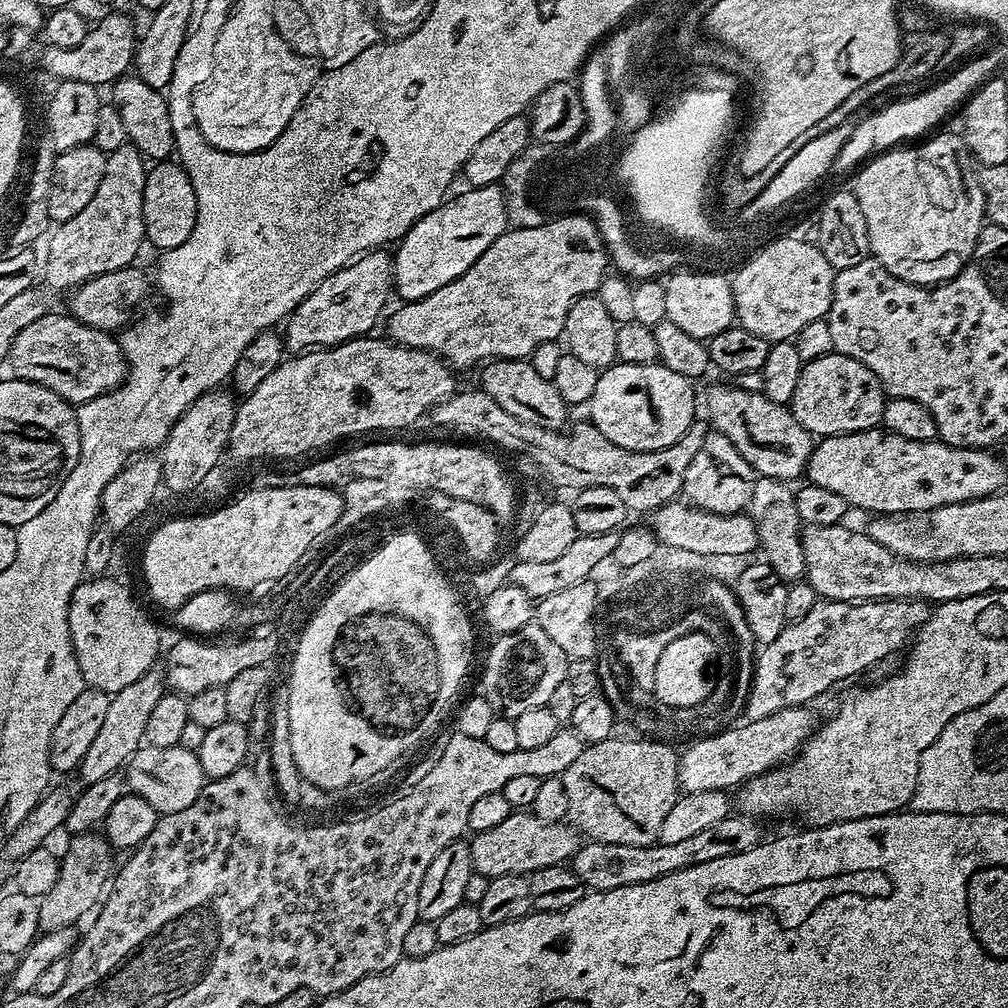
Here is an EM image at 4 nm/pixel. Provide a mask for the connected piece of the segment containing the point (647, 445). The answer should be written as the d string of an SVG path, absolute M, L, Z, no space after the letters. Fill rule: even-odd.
M662 363L654 364L612 364L603 369L598 378L598 386L594 386L594 394L590 401L592 416L590 422L598 431L610 438L618 446L631 452L653 452L666 446L674 446L682 434L688 432L688 427L698 416L698 396L692 393L693 385L682 374L674 374Z

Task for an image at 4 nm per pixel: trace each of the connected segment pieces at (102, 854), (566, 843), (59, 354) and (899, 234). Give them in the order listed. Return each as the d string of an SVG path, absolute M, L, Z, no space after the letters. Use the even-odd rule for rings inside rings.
M86 832L83 836L72 836L69 841L68 853L62 856L60 868L56 871L54 886L50 886L46 895L39 897L38 900L39 931L44 934L72 928L88 911L91 913L101 903L110 880L110 873L113 871L114 852L103 835Z
M516 810L498 826L471 837L472 871L487 876L528 876L533 872L571 861L578 849L578 836L567 823L542 822L528 810Z
M49 310L46 315L26 326L12 339L12 344L8 347L6 364L7 367L12 367L11 375L15 379L42 386L73 406L85 404L99 396L105 396L108 392L116 391L126 379L124 355L115 335L86 326L81 320L74 319L71 314L59 316L56 310Z
M927 140L920 142L925 144L900 146L869 159L855 173L854 185L856 201L866 222L871 255L892 275L917 286L935 286L954 279L972 256L982 235L980 220L982 224L985 219L984 194L974 188L972 192L955 146L948 140Z

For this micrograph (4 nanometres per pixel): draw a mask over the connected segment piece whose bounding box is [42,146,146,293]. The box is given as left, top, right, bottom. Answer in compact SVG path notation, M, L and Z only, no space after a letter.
M125 146L107 153L106 174L94 198L74 218L63 221L52 237L47 237L47 256L42 261L44 280L52 288L67 293L96 276L127 268L145 243L142 194L146 160L135 148Z

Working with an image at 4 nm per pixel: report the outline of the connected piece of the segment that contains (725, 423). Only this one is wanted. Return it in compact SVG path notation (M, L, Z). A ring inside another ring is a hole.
M712 384L708 388L708 393L702 396L702 412L703 415L704 412L708 415L706 417L707 423L715 431L730 438L730 442L736 447L738 454L742 454L744 461L751 466L753 473L785 482L793 482L792 480L805 475L808 459L812 456L814 437L812 433L807 432L802 425L793 419L789 407L770 402L764 397L763 391L748 392L737 386L727 388L724 384Z

